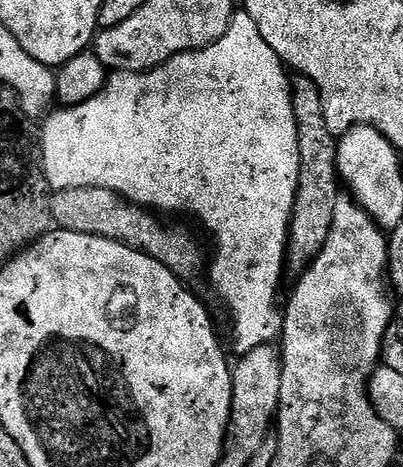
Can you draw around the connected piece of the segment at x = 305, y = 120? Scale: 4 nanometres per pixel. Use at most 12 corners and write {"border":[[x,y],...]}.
{"border":[[291,80],[298,193],[286,263],[296,273],[330,237],[342,198],[337,136],[320,90]]}

